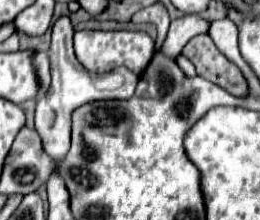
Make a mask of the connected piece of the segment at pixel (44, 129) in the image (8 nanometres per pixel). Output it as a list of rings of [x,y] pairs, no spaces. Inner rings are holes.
[[[60,17],[52,27],[52,43],[50,43],[52,85],[48,93],[42,99],[38,99],[36,105],[36,131],[42,135],[44,151],[56,161],[60,161],[70,149],[70,115],[76,107],[98,99],[130,99],[138,83],[138,77],[126,67],[117,67],[108,72],[108,75],[94,75],[94,73],[90,75],[74,55],[72,35],[74,27],[70,19]]]

